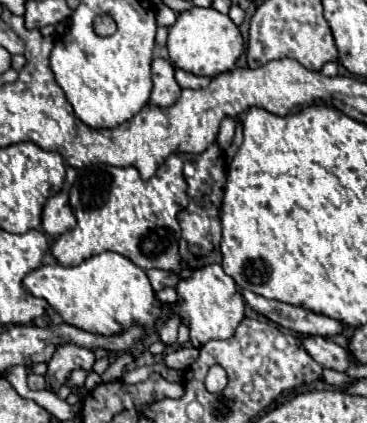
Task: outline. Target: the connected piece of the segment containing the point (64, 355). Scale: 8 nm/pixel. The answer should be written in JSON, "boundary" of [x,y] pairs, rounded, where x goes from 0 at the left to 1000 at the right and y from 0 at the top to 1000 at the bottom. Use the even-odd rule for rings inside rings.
{"boundary":[[[193,811],[161,816],[144,849],[134,853],[134,872],[123,882],[123,901],[128,901],[123,920],[150,929],[183,901],[183,891],[199,872],[223,870],[248,877],[259,853],[256,835],[240,825],[215,825]]]}

